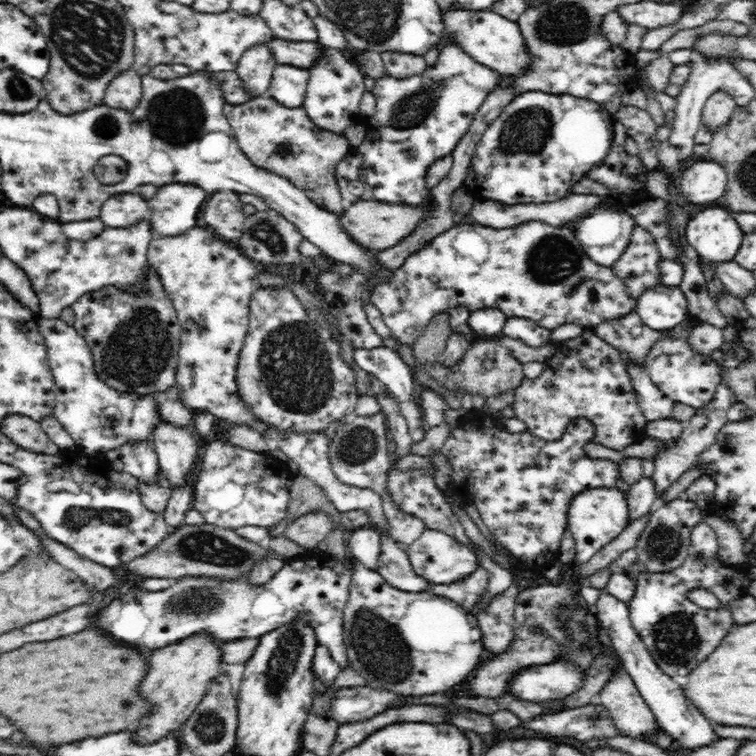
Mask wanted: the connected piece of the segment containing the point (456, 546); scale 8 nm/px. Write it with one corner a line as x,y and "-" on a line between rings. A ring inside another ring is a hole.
426,529
412,544
404,546
412,569
418,576
430,581
432,584
448,584
466,578
478,566
477,556
471,547
468,547
448,536
446,533

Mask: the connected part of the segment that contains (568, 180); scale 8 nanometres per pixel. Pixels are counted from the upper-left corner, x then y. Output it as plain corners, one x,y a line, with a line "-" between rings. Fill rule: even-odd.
528,91
516,95
496,120
488,124
474,156
463,187
479,201
499,201
506,205
556,203
570,196
572,188
588,175
592,168
600,166
613,142
613,115
592,100
570,95

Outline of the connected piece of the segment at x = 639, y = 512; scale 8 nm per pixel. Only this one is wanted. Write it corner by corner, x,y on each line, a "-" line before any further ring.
643,476
625,492
629,522
649,515
659,504
654,481

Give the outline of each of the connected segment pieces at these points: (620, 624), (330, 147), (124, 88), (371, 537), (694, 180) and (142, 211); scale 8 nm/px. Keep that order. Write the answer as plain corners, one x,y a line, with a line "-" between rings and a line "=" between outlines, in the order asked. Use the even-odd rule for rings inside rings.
602,592
592,610
599,620
599,624
608,629
614,650
624,662
624,668
633,678
641,696
645,698
645,702
652,709
662,731
670,735
680,746
690,748
692,751
696,748
702,748
702,746
708,746
710,742
721,740
714,732
714,726
700,712
694,712
694,708
690,708
690,704
686,704
686,700
682,700
684,695
682,695
682,689
678,687
679,680
671,678
658,667
632,626
629,619
628,603
623,603
615,596
=
267,95
238,105
225,104
223,113
249,162
286,178
328,212
340,216
345,211
335,178
336,165
352,151
344,135
319,129
302,107
282,107
=
130,67
118,74
107,84
104,92
106,105
118,109
133,109
142,98
141,76
=
371,526
356,528
346,533
348,556
376,572
380,564
381,533
=
702,158
682,172
680,188
688,203
696,209
718,198
722,200
727,182
725,168
718,161
=
140,193
116,194
102,204
100,219
108,228
127,228
149,219
148,201

